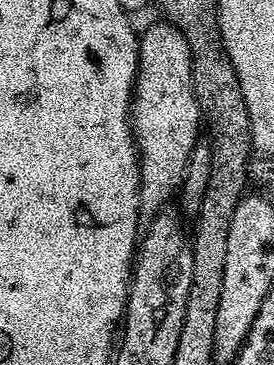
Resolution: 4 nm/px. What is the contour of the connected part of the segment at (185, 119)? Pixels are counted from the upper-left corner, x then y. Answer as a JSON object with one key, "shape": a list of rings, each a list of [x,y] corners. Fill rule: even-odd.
{"shape":[[[169,21],[154,23],[140,35],[138,44],[138,82],[134,85],[132,96],[132,126],[134,141],[140,152],[142,168],[142,190],[140,192],[140,207],[143,212],[157,213],[167,206],[170,198],[175,198],[176,192],[182,186],[186,177],[186,165],[194,152],[195,143],[199,142],[198,123],[200,127],[200,112],[194,96],[194,82],[190,72],[190,46],[178,28]]]}

